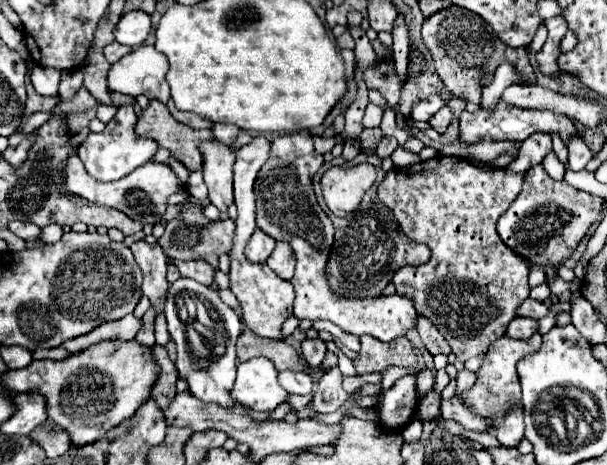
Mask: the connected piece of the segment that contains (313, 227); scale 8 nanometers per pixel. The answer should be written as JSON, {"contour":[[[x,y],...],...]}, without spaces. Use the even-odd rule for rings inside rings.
{"contour":[[[307,130],[287,136],[277,136],[271,142],[271,156],[259,170],[255,180],[255,204],[257,204],[257,228],[275,240],[291,244],[297,270],[291,280],[295,288],[295,310],[297,318],[307,320],[331,320],[345,332],[355,336],[369,334],[381,342],[391,342],[399,336],[407,336],[417,324],[417,310],[411,299],[399,294],[379,296],[373,300],[357,300],[347,296],[337,296],[329,290],[325,280],[325,264],[329,248],[333,244],[333,224],[329,216],[319,208],[311,178],[321,168],[323,156],[315,152],[311,134]]]}

